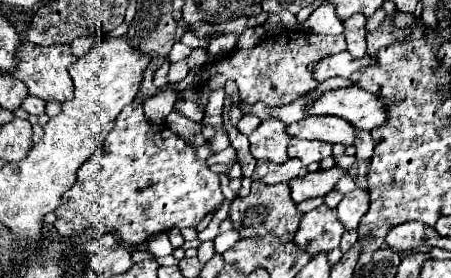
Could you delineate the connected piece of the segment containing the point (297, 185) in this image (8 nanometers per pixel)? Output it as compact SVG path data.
M331 167L327 171L319 169L313 173L307 173L305 177L293 177L289 181L291 187L291 199L295 203L301 203L309 197L323 197L327 195L339 177L343 177L345 171L341 167Z

